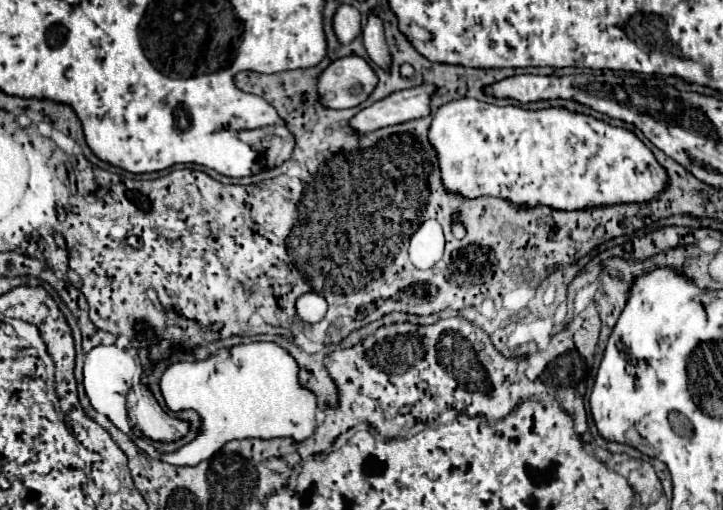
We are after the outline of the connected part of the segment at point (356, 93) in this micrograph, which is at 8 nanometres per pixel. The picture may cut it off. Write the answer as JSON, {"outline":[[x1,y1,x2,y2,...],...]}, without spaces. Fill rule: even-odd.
{"outline":[[356,55,332,61,318,77,318,95,324,107,348,109,368,99,378,83,372,67]]}

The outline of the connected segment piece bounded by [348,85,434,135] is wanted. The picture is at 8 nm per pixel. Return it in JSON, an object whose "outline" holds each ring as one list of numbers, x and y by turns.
{"outline":[[418,85,412,89,396,91,382,101,362,109,348,123,350,129,358,135,368,135,370,131,398,125,410,119,426,117,430,113,430,95,434,93,432,85]]}

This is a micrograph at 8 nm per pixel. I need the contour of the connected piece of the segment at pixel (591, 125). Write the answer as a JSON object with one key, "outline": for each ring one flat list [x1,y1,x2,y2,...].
{"outline":[[464,97,464,99,450,101,450,103,438,107,438,111,434,113,432,123,430,123,428,139,430,139,430,145,434,147,434,151,438,153,440,175,442,175,442,183,444,183,446,191,450,191,454,195,462,195,466,199,476,199,476,197,488,195,488,197,506,199,506,201,514,203,516,207,546,205,550,209,560,209,560,211,582,211,582,209,590,209,590,207,612,207,612,205,618,205,618,203,648,203,648,201,654,201,662,191,666,191,666,183,668,183,666,169,656,161,654,153,632,131,622,129,622,127,610,127,608,123,602,123,594,117,570,113,566,109,528,111,528,109,520,109,520,107,514,107,514,105,496,107,496,105,490,105,490,103,482,103,482,101]]}

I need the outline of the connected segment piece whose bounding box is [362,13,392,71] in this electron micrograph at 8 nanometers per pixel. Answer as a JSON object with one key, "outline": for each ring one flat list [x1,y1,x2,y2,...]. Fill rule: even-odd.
{"outline":[[370,13,368,17,368,25,362,31,364,35,364,47,368,51,370,61,374,61,378,67,382,67,384,71,390,71,392,67,392,57,388,51,388,45,384,41,384,31,382,31,382,21]]}

